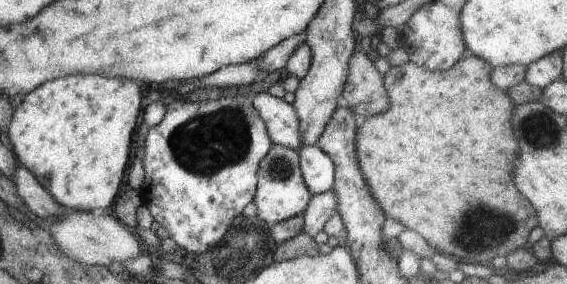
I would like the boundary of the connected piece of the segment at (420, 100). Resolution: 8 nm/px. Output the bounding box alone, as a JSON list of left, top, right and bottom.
[357,55,540,264]

